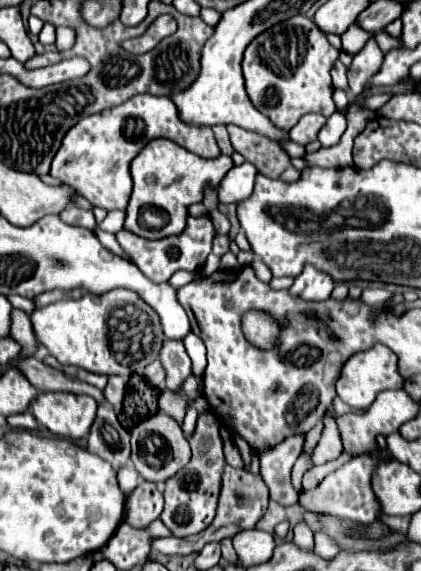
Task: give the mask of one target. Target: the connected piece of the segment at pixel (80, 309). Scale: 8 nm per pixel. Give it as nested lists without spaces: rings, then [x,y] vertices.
[[[114,290],[104,296],[86,294],[80,300],[62,300],[52,306],[44,306],[40,310],[34,310],[30,314],[32,326],[36,332],[36,338],[42,346],[48,348],[48,352],[62,364],[72,364],[84,370],[90,370],[94,374],[118,374],[118,376],[130,376],[134,372],[142,372],[152,360],[158,358],[158,352],[164,342],[164,332],[160,326],[158,314],[140,300],[138,294],[130,290]]]

